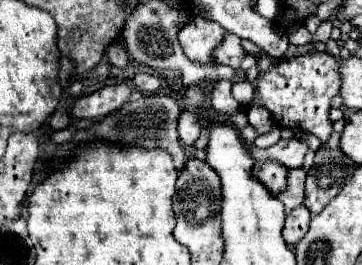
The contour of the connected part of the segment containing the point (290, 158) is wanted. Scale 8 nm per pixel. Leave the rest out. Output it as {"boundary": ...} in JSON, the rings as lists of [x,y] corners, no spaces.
{"boundary":[[[290,138],[290,140],[280,140],[272,148],[252,146],[252,156],[256,156],[256,160],[260,160],[260,162],[276,160],[286,168],[302,168],[302,160],[304,160],[306,150],[308,150],[308,146],[304,140]]]}

